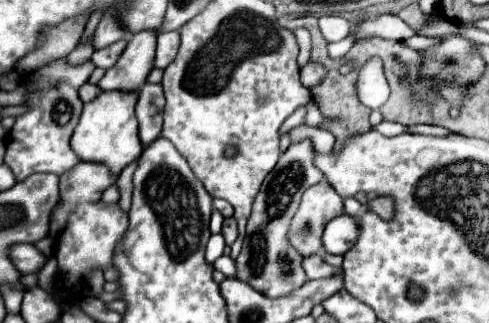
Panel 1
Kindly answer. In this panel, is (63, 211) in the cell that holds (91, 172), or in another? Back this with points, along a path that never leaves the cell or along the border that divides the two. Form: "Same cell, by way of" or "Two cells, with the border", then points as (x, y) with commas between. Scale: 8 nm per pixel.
Same cell, by way of (77, 189)

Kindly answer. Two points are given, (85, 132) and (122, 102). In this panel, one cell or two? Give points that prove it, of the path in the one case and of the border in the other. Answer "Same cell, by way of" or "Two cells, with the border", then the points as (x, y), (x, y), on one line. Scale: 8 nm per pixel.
Same cell, by way of (102, 114)

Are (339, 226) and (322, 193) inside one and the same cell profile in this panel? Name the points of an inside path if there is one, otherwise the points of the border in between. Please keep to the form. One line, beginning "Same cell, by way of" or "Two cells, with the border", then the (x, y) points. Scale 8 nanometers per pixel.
Two cells, with the border (323, 253), (322, 235), (325, 226), (332, 219), (334, 219), (334, 217), (339, 217), (344, 212)

